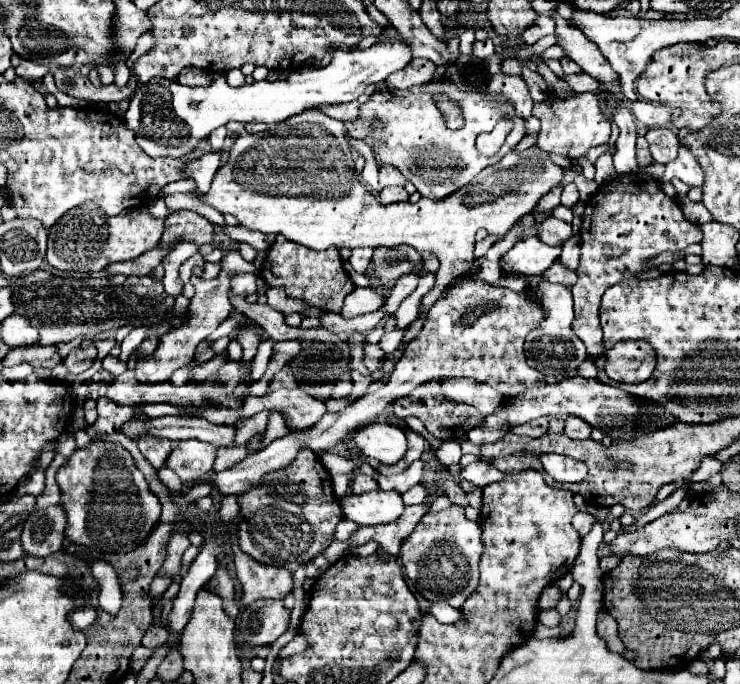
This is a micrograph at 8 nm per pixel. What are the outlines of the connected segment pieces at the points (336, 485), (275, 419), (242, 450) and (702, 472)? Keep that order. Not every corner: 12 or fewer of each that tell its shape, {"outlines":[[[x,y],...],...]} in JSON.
{"outlines":[[[349,474],[333,476],[333,492],[337,498],[347,494]],[[273,412],[267,424],[267,434],[261,446],[271,440],[285,436],[289,428],[285,426],[281,414]],[[247,446],[219,448],[213,470],[235,466],[247,456]],[[705,458],[693,472],[695,482],[707,480],[719,470],[715,458]]]}

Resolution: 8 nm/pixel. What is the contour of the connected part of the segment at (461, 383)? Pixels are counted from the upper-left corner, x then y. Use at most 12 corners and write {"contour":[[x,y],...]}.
{"contour":[[443,378],[447,400],[493,414],[505,400],[471,378]]}

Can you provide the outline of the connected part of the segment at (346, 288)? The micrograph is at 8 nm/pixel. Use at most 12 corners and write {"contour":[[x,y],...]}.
{"contour":[[283,236],[259,270],[323,312],[341,312],[355,288],[337,248]]}

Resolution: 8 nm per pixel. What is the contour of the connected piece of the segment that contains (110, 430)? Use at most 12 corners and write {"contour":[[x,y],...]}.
{"contour":[[109,398],[97,400],[97,422],[85,428],[91,438],[117,434],[133,414]]}

